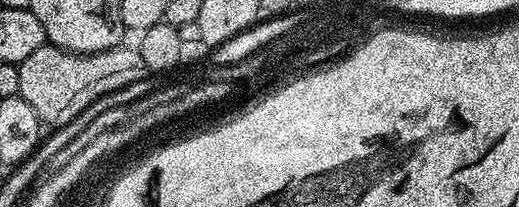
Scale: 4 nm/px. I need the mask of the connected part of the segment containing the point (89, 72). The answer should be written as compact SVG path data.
M51 44L38 48L38 52L30 52L26 60L18 64L18 95L34 112L38 112L41 123L45 127L55 128L74 120L78 112L83 112L98 96L106 96L106 92L114 92L114 88L126 88L126 84L134 84L134 80L146 77L146 67L139 49L132 50L127 44L121 44L113 50L103 50L93 54L72 54Z

